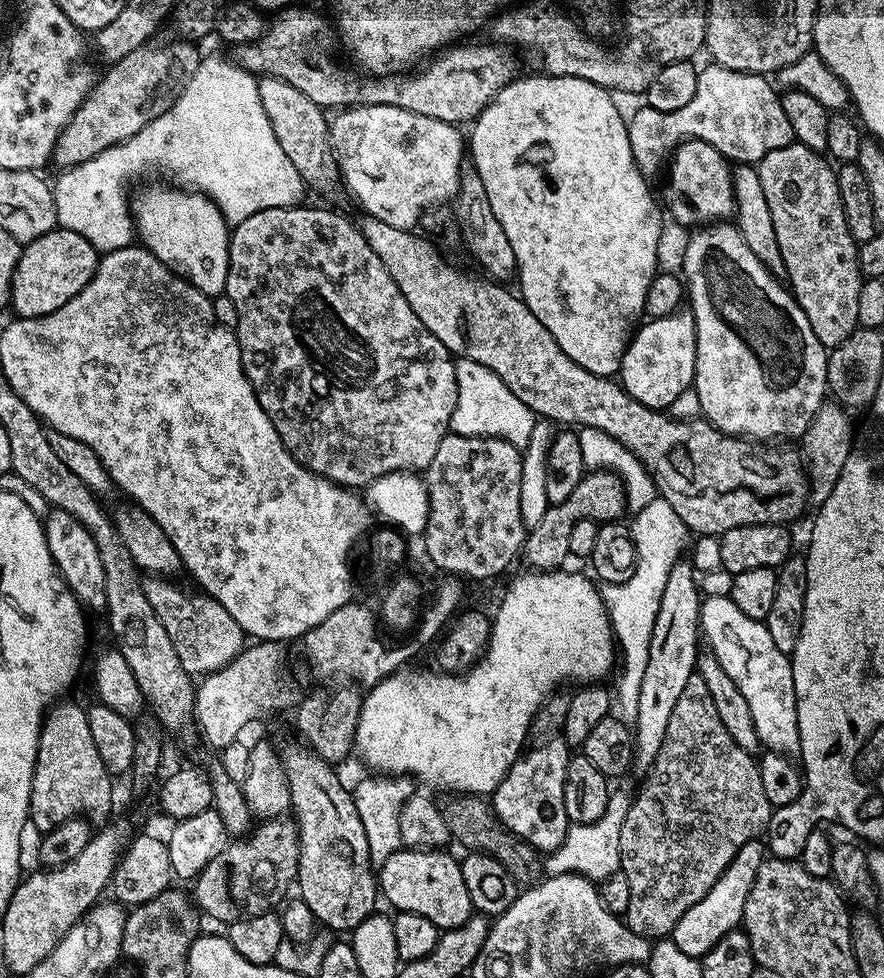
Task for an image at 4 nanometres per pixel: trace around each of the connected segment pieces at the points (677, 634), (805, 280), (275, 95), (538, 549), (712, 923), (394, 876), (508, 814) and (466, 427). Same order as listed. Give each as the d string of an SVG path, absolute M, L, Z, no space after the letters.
M691 563L676 564L674 570L670 570L670 578L666 580L662 602L658 602L658 618L654 618L654 634L650 638L650 662L646 662L646 675L642 678L642 690L638 696L638 714L634 717L634 768L640 774L647 774L652 769L654 758L658 758L658 750L662 750L662 738L666 738L670 713L678 703L682 690L686 690L690 678L697 675L696 657L702 651L702 591L696 585L696 578L698 572Z
M795 142L782 146L778 150L770 150L770 154L766 154L766 158L762 158L760 163L755 165L758 178L762 178L762 194L766 194L766 203L770 205L770 215L774 217L774 234L778 234L778 250L782 250L782 262L786 262L786 280L790 285L792 297L796 299L798 306L806 314L818 342L822 342L825 348L829 350L837 348L842 342L846 342L846 338L850 338L850 334L856 331L858 327L858 296L862 283L858 245L846 226L846 214L842 206L842 198L838 194L837 169L831 168L831 166L833 167L821 153Z
M261 76L257 79L258 98L270 126L274 130L274 138L278 138L278 146L282 146L286 158L294 162L294 170L303 178L309 189L317 188L320 192L328 192L335 184L341 183L340 167L336 165L336 156L332 152L332 142L328 139L329 117L325 109L320 108L302 90L290 86L290 82L282 82L282 78Z
M588 470L584 477L570 490L570 498L566 502L548 504L542 518L527 529L522 549L522 560L532 570L556 570L561 567L564 559L570 556L570 530L580 520L597 522L616 522L625 515L628 503L624 493L624 484L614 472L607 470Z
M760 840L746 842L746 846L742 846L742 850L734 854L730 866L726 866L718 882L710 886L706 898L690 906L690 910L686 910L682 918L678 918L678 926L674 926L670 939L678 946L678 950L682 950L682 954L702 958L726 934L737 931L741 927L746 898L750 898L750 886L754 886L754 878L765 859L766 848Z
M402 847L378 868L378 892L383 899L385 896L393 904L396 912L422 914L422 918L430 918L430 922L434 922L434 926L441 930L462 926L474 915L470 894L466 894L466 882L462 882L460 860L452 857L448 850Z
M562 738L546 742L546 746L525 751L512 763L502 782L490 793L496 816L518 838L541 854L558 850L566 842L570 821L566 814L566 766L570 759L568 743Z
M457 359L456 377L458 402L448 423L449 429L458 436L497 436L523 450L530 442L530 434L538 419L526 402L522 402L522 398L518 398L502 378L498 378L498 374L473 360Z

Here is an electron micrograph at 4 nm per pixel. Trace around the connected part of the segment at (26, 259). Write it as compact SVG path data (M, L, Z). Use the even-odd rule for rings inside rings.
M59 226L53 228L51 232L42 234L42 238L23 245L20 261L12 279L11 311L16 311L17 317L27 318L29 316L45 316L66 306L66 302L70 302L70 298L74 298L74 294L82 291L90 282L90 278L94 278L100 258L101 253L97 252L95 246L90 242L86 242L86 238L82 238L82 234L74 234L74 230L66 230Z

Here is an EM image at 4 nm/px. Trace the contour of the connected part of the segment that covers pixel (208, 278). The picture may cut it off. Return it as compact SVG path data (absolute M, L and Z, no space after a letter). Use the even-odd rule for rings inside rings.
M152 184L144 188L140 193L135 193L130 204L132 219L136 226L136 236L143 247L148 248L154 258L158 258L163 264L187 280L201 292L210 298L221 295L226 286L226 274L228 273L228 238L230 225L224 221L224 216L218 210L216 203L209 196L200 192L185 190L179 186L167 186L163 188L160 184Z

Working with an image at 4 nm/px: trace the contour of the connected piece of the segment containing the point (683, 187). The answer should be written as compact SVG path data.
M681 140L667 172L668 180L672 183L672 193L668 196L668 204L672 207L673 218L682 227L692 230L697 226L724 222L735 213L732 168L723 154L714 150L714 146L710 146L710 142Z

